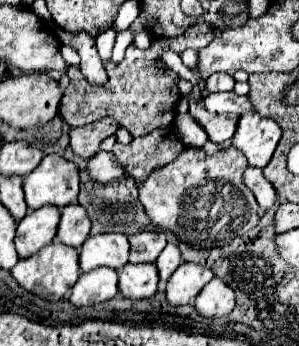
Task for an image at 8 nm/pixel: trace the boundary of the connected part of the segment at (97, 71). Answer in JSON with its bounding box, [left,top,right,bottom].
[56,30,108,86]

